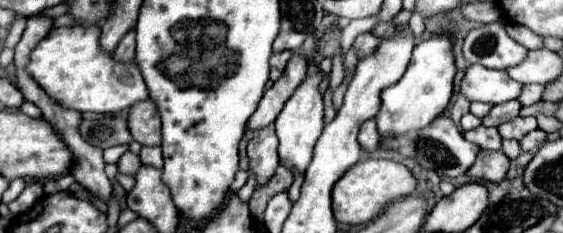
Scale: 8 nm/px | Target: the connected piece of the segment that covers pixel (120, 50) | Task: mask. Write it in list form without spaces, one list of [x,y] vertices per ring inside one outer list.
[[[129,30],[117,44],[113,58],[119,62],[131,62],[135,60],[135,30]]]

